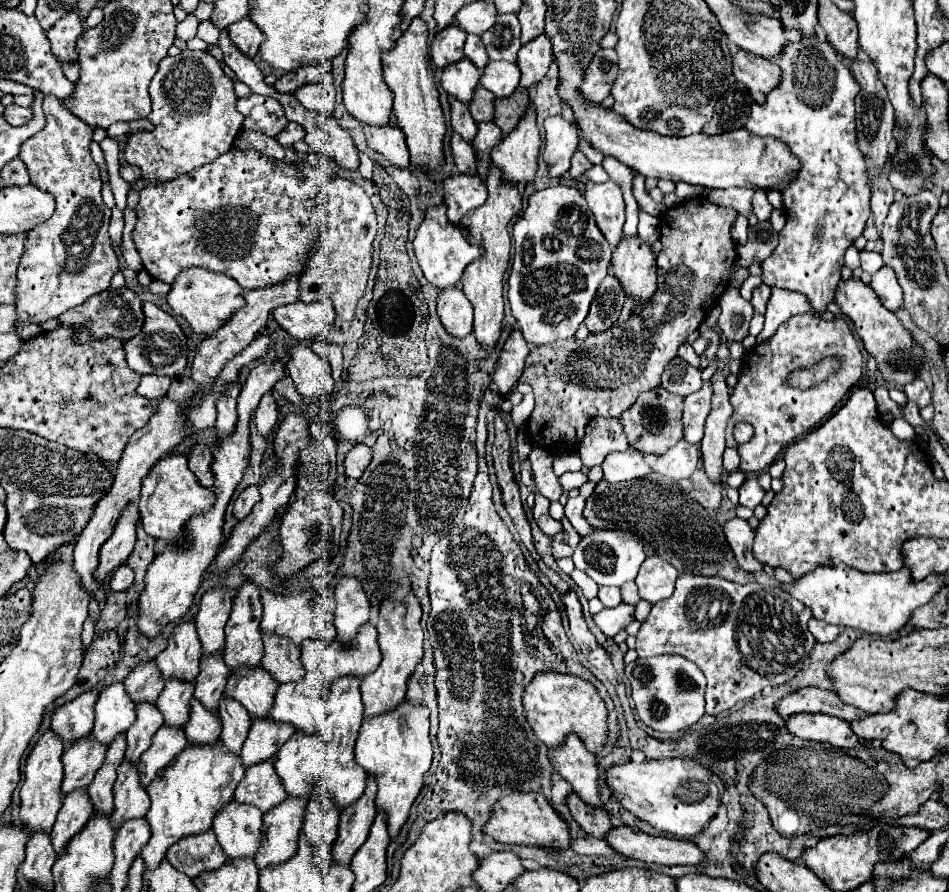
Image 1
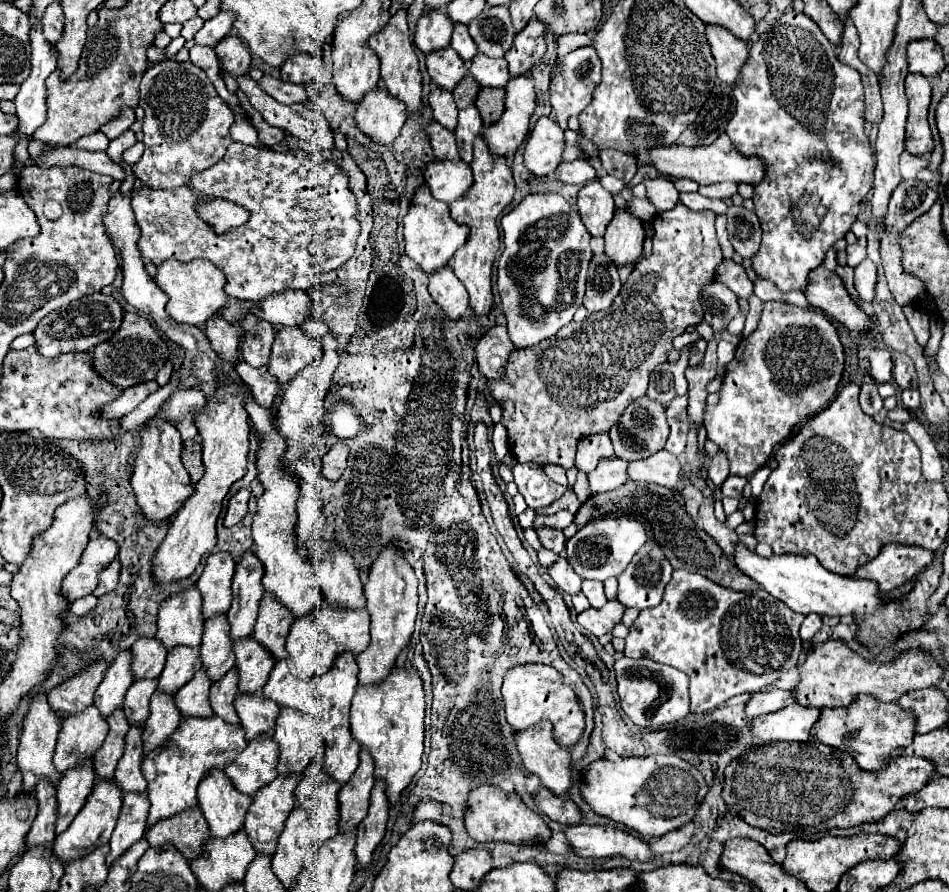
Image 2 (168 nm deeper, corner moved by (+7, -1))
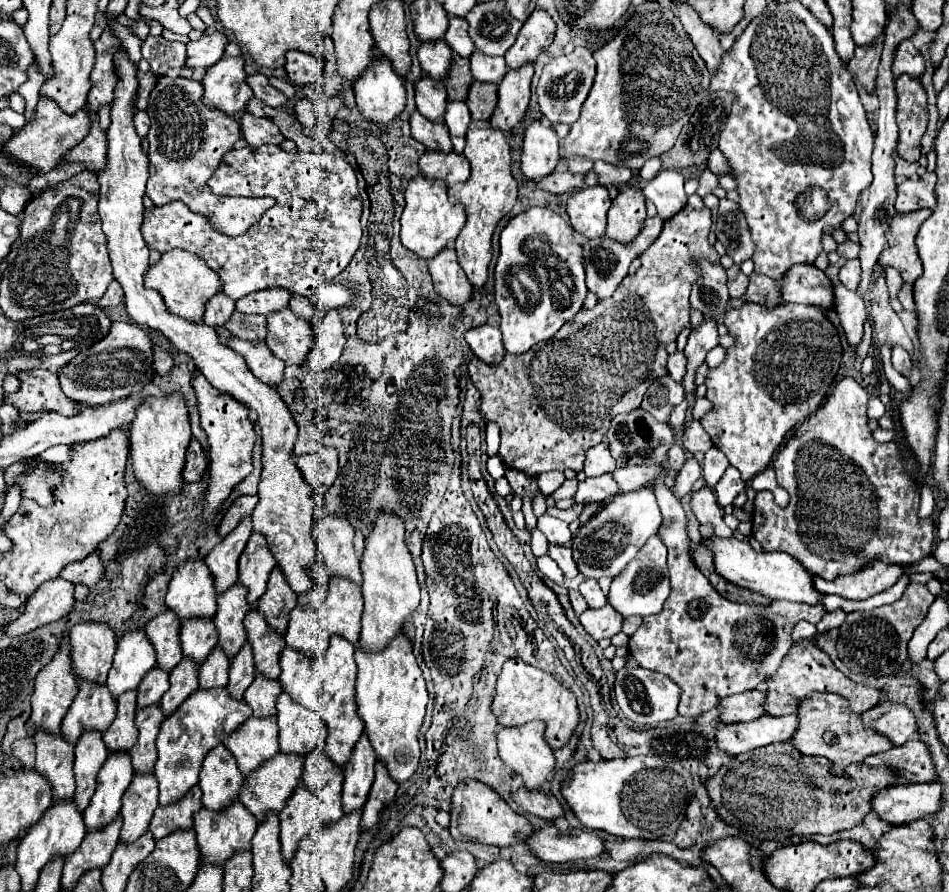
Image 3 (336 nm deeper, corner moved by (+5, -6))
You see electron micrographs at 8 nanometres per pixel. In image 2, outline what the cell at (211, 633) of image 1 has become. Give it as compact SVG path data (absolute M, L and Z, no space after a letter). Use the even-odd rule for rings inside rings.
M218 551L208 557L204 573L198 579L198 589L204 599L204 619L230 609L230 581L234 577L234 565L236 563L228 551Z

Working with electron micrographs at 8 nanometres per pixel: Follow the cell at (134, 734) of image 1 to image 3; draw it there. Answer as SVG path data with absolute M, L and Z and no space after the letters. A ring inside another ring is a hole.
M154 668L150 670L144 680L140 682L138 686L138 696L136 696L136 704L138 704L138 710L146 708L146 706L154 706L160 702L162 694L168 690L168 674L160 668Z

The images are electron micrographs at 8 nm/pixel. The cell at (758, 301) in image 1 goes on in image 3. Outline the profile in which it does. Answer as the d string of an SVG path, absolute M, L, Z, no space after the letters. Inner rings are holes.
M734 264L732 268L728 268L726 274L728 274L730 298L742 298L746 294L746 288L748 288L748 276L742 274L742 270L740 270L738 264Z

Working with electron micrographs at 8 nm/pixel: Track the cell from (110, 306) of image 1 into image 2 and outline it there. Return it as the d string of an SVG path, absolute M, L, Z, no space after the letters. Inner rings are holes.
M92 293L88 297L82 297L80 301L72 301L72 305L64 309L56 309L54 313L48 313L40 321L40 325L32 331L34 335L34 347L44 357L58 357L62 353L80 353L90 351L98 343L108 341L116 333L122 321L122 309L116 299L104 293Z

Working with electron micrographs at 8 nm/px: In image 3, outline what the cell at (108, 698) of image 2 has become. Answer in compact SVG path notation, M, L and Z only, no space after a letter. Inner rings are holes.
M144 630L128 632L122 640L118 640L118 648L114 654L114 664L108 674L108 690L114 698L128 690L136 690L146 672L156 666L154 648L148 642Z

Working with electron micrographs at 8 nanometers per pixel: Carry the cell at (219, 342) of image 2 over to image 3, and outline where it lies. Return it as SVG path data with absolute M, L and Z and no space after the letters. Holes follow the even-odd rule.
M216 294L208 304L206 304L206 314L204 314L204 324L212 326L212 328L218 328L218 326L224 326L232 312L236 310L234 306L234 300L230 300L226 294Z

